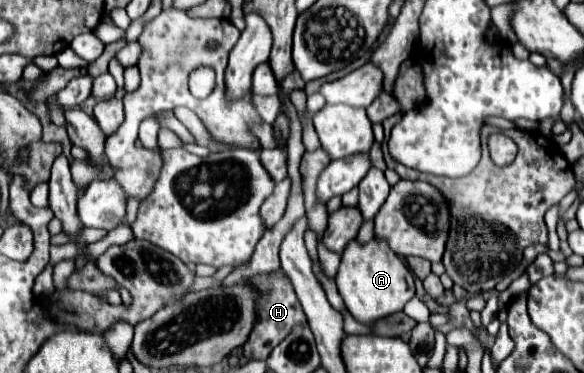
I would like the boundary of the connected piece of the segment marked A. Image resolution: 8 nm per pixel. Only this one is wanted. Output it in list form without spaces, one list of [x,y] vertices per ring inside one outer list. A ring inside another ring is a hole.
[[[356,239],[348,241],[336,273],[336,285],[346,309],[356,321],[364,325],[402,311],[404,305],[414,297],[414,275],[410,273],[404,259],[398,257],[384,239],[372,239],[368,243],[358,243]]]

